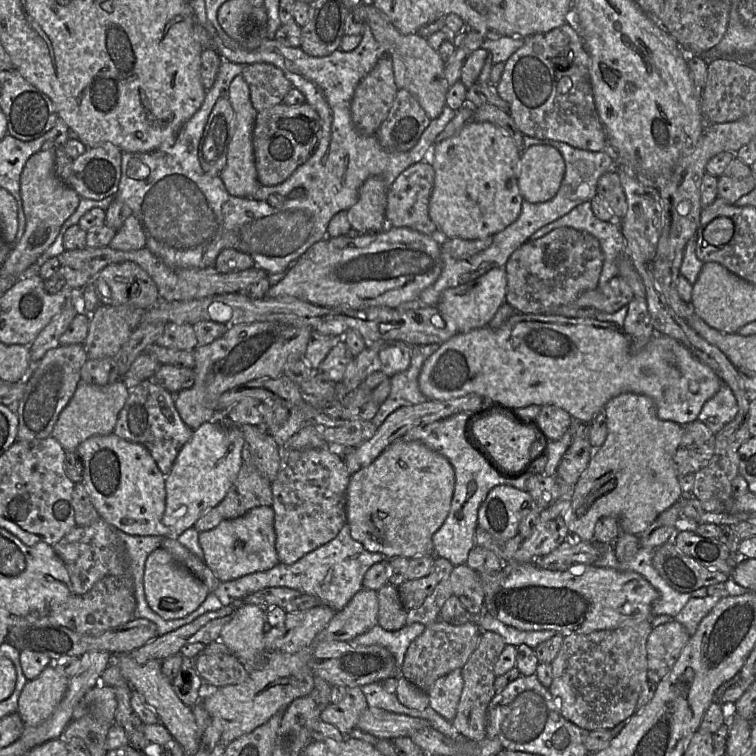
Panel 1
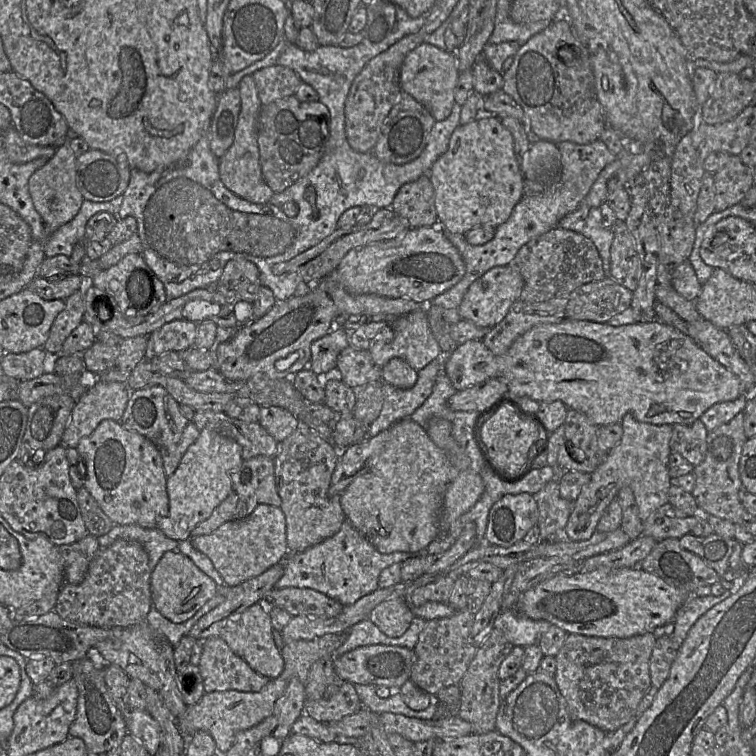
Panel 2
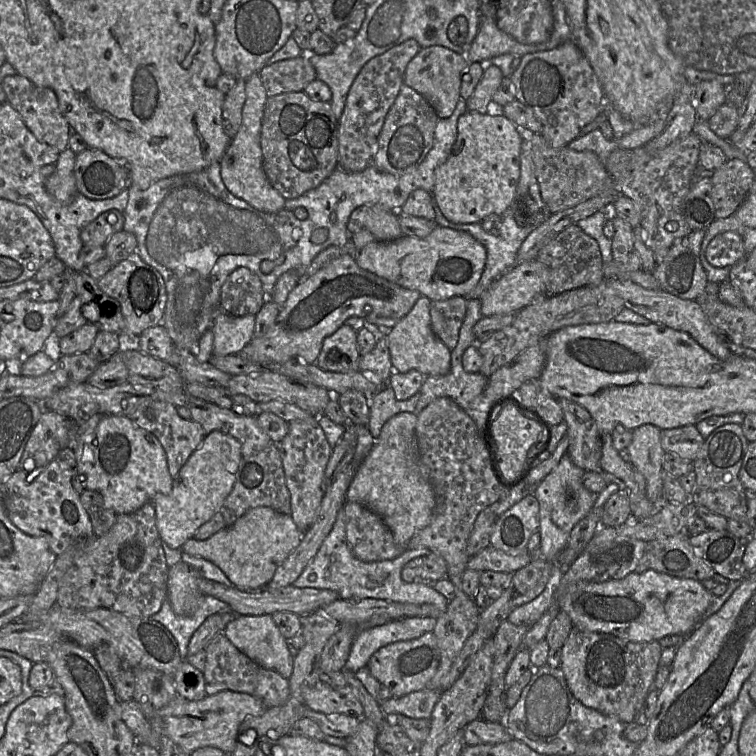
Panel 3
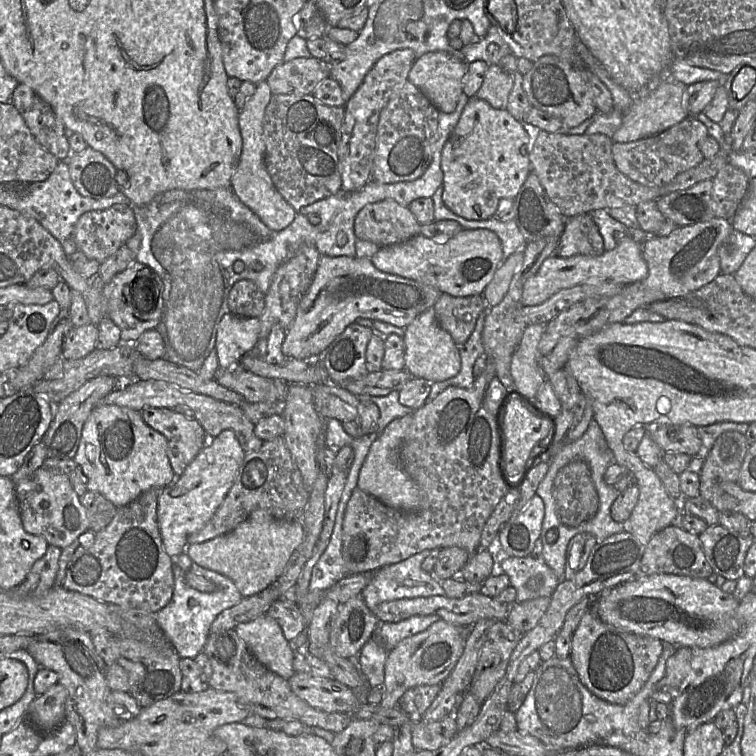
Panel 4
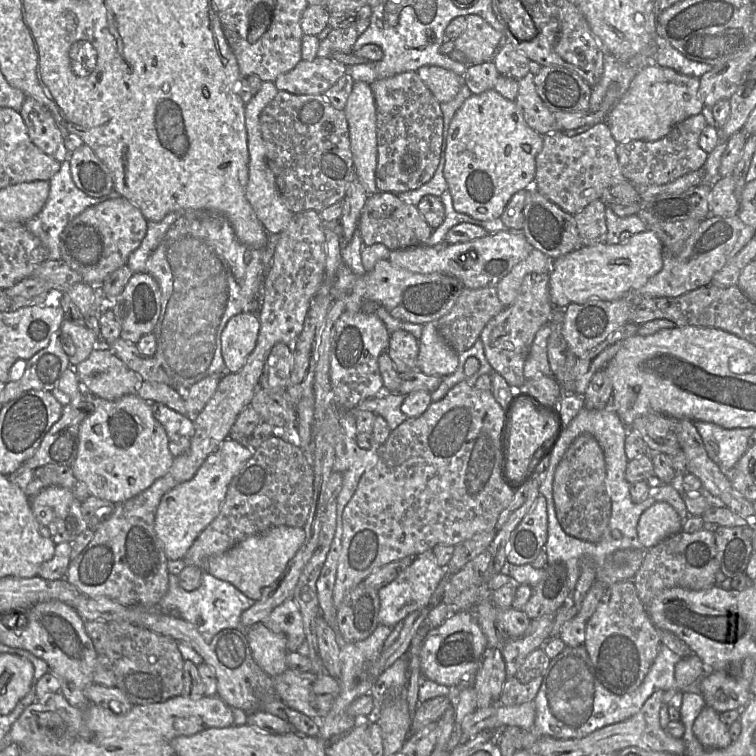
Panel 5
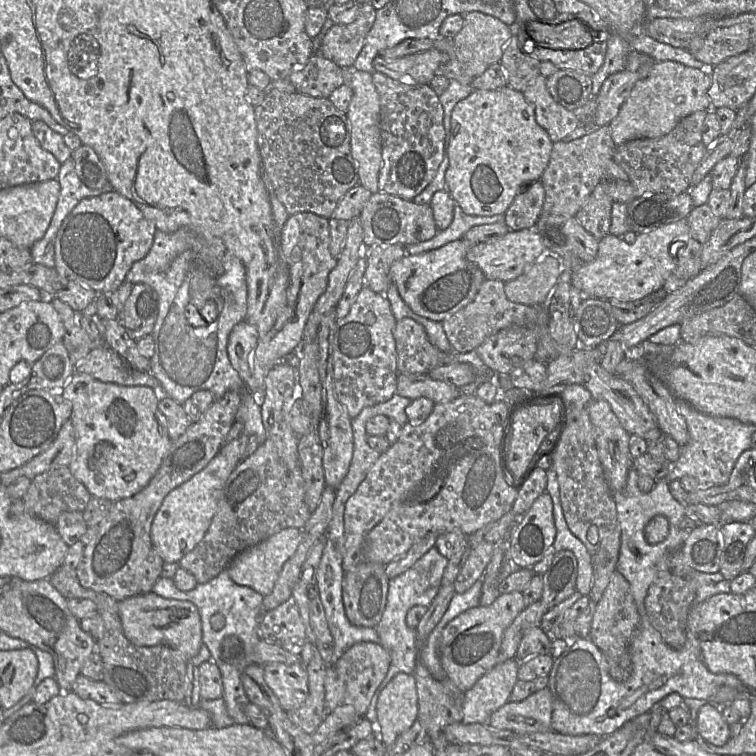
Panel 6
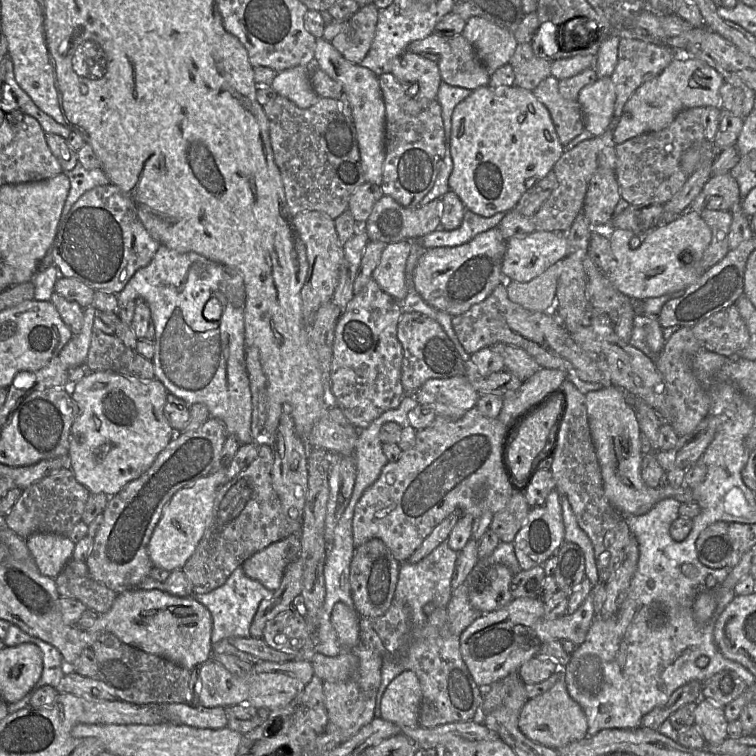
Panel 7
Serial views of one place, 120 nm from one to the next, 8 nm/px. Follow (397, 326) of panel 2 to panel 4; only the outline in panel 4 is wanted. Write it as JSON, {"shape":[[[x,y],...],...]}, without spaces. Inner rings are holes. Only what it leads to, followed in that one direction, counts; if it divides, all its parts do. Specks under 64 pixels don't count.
{"shape":[[[434,307],[419,314],[406,328],[403,336],[405,344],[405,370],[414,378],[430,382],[441,382],[455,377],[461,369],[459,346],[437,321]]]}

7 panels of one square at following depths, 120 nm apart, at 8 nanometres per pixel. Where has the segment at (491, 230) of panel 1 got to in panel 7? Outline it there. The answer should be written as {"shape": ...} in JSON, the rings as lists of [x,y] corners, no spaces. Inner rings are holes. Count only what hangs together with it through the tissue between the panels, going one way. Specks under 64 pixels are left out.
{"shape":[[[486,85],[473,90],[466,99],[454,108],[452,113],[450,152],[453,160],[453,169],[448,180],[450,190],[460,198],[469,211],[481,217],[490,218],[497,213],[508,213],[513,210],[528,188],[552,171],[564,152],[564,145],[559,141],[549,110],[537,100],[532,91],[516,86],[493,88]]]}

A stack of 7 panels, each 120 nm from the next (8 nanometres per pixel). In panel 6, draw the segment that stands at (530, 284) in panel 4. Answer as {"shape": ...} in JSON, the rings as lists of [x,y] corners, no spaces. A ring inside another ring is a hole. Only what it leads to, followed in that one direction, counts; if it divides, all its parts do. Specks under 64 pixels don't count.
{"shape":[[[681,219],[637,234],[633,243],[628,243],[623,237],[609,233],[600,240],[595,259],[584,263],[573,274],[572,283],[580,291],[583,299],[599,298],[622,302],[641,299],[663,288],[666,278],[674,273],[678,257],[676,246],[685,246],[685,242],[689,239],[689,232],[687,220]]]}

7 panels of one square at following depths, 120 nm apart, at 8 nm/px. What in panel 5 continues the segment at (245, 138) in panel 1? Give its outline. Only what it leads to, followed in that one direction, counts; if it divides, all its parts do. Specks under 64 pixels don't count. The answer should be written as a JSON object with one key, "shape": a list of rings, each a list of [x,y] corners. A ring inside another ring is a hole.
{"shape":[[[263,82],[260,90],[245,104],[245,124],[247,130],[247,145],[249,152],[249,177],[246,187],[246,198],[253,208],[257,218],[270,235],[280,234],[295,215],[280,193],[275,176],[267,163],[266,146],[260,128],[260,115],[263,109],[274,99],[278,89],[274,82]]]}

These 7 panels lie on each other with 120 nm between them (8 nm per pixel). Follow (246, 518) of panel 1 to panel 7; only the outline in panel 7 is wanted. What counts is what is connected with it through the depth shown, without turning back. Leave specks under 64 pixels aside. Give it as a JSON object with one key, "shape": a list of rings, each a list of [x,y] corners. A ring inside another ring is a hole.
{"shape":[[[300,534],[290,535],[253,554],[241,567],[246,576],[275,591],[280,586],[286,567],[299,557],[300,550]]]}

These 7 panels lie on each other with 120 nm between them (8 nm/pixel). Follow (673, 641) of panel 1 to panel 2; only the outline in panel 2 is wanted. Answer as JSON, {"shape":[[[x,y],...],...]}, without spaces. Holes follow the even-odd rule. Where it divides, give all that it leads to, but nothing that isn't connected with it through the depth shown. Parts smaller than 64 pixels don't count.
{"shape":[[[672,636],[656,638],[649,664],[651,683],[656,688],[659,689],[668,678],[678,650],[672,641]]]}

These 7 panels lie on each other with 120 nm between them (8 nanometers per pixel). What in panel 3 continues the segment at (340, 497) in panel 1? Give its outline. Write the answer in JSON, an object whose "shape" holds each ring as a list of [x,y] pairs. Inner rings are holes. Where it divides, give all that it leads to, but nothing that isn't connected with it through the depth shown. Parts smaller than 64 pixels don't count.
{"shape":[[[315,415],[304,420],[290,421],[289,430],[278,447],[290,492],[290,516],[304,534],[313,524],[325,494],[324,473],[333,449],[319,425],[318,416]]]}

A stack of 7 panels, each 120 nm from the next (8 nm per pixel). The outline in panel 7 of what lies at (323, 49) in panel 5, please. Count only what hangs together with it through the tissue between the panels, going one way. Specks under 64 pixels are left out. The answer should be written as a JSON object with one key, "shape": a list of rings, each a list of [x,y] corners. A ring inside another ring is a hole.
{"shape":[[[374,3],[361,6],[343,22],[343,28],[331,40],[333,47],[349,62],[360,64],[368,54],[376,32],[378,12]]]}

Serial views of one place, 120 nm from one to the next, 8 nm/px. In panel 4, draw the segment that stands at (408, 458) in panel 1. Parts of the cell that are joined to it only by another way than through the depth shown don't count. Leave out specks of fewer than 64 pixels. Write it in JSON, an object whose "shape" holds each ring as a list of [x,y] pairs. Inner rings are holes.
{"shape":[[[413,413],[394,419],[370,447],[360,470],[357,487],[377,498],[386,506],[403,512],[411,512],[422,505],[422,492],[417,484],[407,475],[400,463],[400,451],[404,437],[411,423]]]}

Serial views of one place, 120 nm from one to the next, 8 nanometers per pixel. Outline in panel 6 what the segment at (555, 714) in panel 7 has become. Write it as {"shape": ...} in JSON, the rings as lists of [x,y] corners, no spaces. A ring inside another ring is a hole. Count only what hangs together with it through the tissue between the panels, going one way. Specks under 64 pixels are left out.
{"shape":[[[548,687],[520,702],[507,702],[489,717],[487,724],[519,734],[552,731],[552,695]]]}

